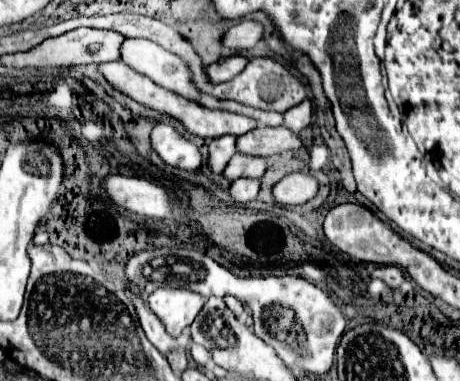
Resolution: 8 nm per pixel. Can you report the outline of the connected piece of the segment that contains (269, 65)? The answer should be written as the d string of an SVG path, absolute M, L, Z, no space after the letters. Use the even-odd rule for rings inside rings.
M252 57L250 63L246 65L246 69L226 83L210 83L206 79L200 85L206 87L208 93L212 93L220 99L232 99L232 101L238 101L238 103L244 103L250 107L268 109L268 111L288 111L290 107L302 103L308 97L306 85L298 77L294 77L282 63L278 63L270 57Z

